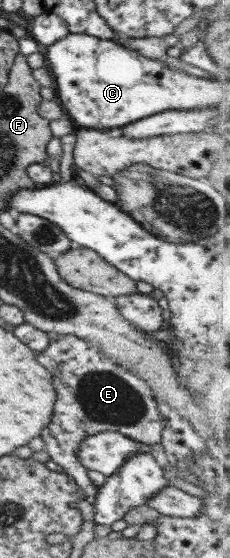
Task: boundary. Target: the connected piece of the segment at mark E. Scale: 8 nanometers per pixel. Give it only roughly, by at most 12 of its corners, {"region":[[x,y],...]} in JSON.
{"region":[[59,335],[37,355],[57,393],[45,453],[94,506],[79,445],[111,430],[153,446],[151,389],[97,345]]}

